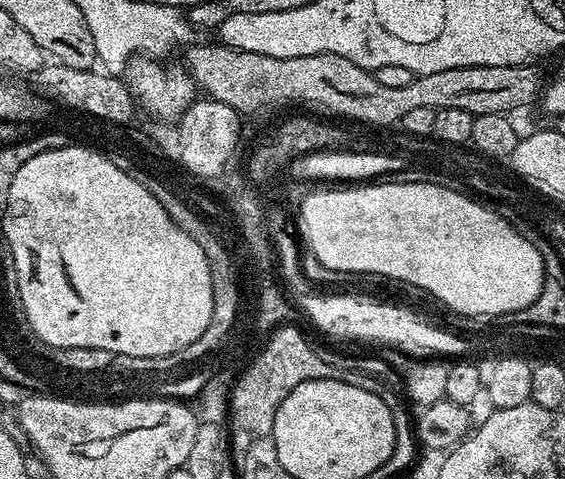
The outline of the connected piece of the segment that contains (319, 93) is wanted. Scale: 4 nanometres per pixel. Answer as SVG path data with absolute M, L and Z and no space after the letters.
M203 41L197 47L186 47L184 48L183 55L185 55L185 60L183 60L183 66L186 71L189 72L190 79L193 80L194 84L198 88L201 87L206 91L205 95L208 96L210 100L222 103L223 105L229 105L231 109L237 111L238 113L243 113L244 111L250 111L254 108L270 107L272 104L284 105L285 102L302 102L310 103L311 105L317 107L325 107L326 111L336 111L346 115L357 116L361 119L372 120L374 123L388 123L389 120L396 119L397 116L411 113L411 109L431 109L432 111L438 111L439 109L467 109L467 113L471 113L474 117L479 115L486 115L487 113L499 113L500 115L509 115L517 111L520 107L529 107L532 103L536 104L538 102L539 96L543 91L543 78L536 71L536 66L526 65L520 67L519 65L471 65L470 67L464 67L463 69L442 69L439 73L427 73L426 75L418 75L411 81L411 85L399 85L396 89L390 89L387 85L379 85L376 74L372 71L366 71L364 67L355 65L355 61L347 61L347 57L339 57L335 54L329 53L315 53L314 55L294 55L285 63L285 60L279 58L276 55L264 55L263 53L247 53L246 51L236 51L234 47L226 47L224 43L220 41L214 41L214 43L209 43L209 41Z

